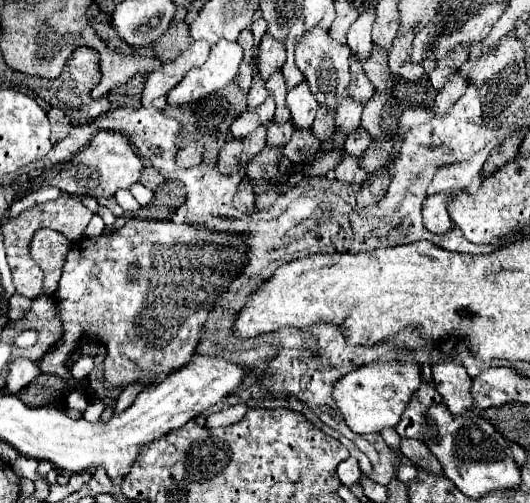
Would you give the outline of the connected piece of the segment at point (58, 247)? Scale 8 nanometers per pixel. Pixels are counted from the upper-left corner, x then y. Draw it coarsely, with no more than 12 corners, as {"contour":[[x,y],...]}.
{"contour":[[40,229],[30,245],[42,267],[44,295],[58,287],[72,241]]}

